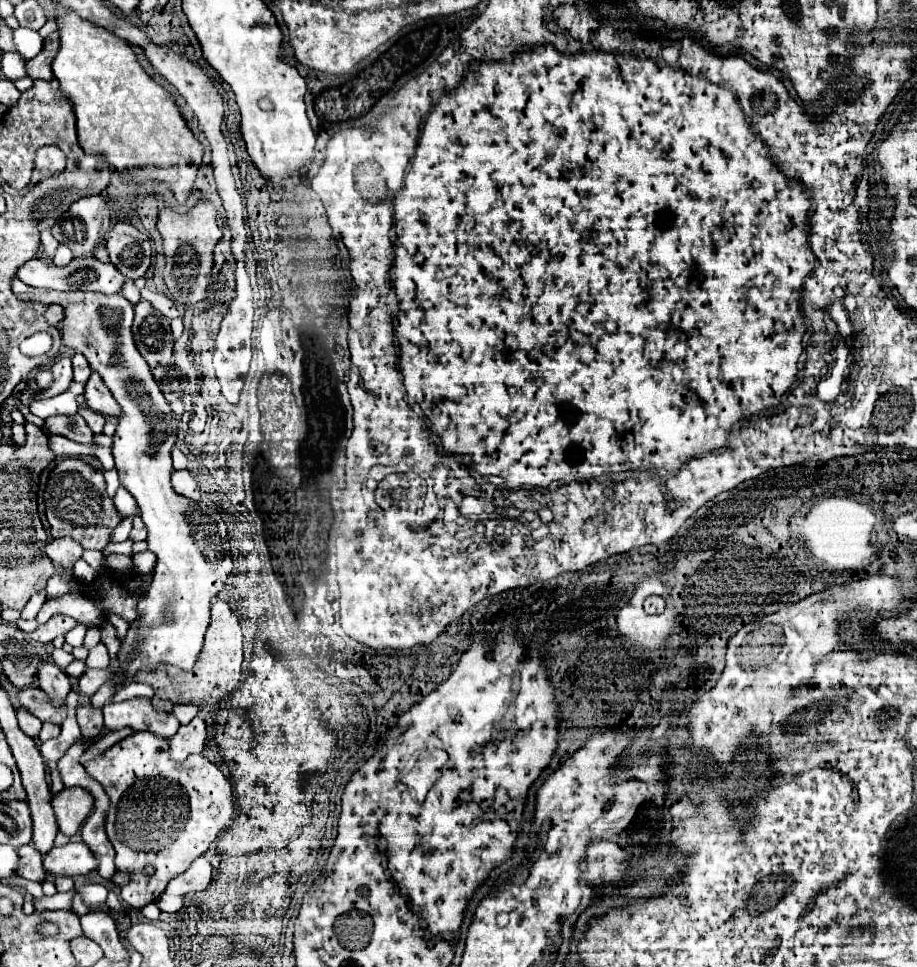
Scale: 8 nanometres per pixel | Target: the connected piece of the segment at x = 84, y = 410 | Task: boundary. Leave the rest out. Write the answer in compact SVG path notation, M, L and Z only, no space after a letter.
M80 407L80 409L78 409L78 413L86 419L88 427L90 427L94 433L102 433L102 427L104 427L104 417L102 417L100 413L96 413L96 411L88 409L88 407Z

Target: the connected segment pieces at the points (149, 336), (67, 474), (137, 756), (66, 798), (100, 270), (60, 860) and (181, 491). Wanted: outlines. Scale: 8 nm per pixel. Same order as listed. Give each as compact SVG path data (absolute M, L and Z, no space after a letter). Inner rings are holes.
M140 299L134 305L134 311L136 317L132 323L132 333L140 355L146 359L150 367L168 365L174 345L170 319L158 313L146 299Z
M76 457L60 459L50 473L52 495L46 501L46 517L50 521L50 533L54 539L72 537L84 549L102 549L110 543L112 531L122 521L112 499L106 495L106 481L100 469Z
M134 731L126 739L112 745L106 753L86 761L84 769L104 785L110 797L112 805L106 815L106 833L116 849L118 871L132 873L132 881L126 887L120 887L120 897L134 909L142 909L144 905L156 901L166 889L166 883L174 875L186 871L186 867L198 855L206 853L208 845L228 825L232 825L232 819L236 815L236 809L232 805L232 785L214 763L210 763L204 755L194 755L182 763L176 763L168 755L166 739L156 737L150 731ZM146 865L154 865L152 875L144 873Z
M66 787L52 797L52 809L56 813L58 827L64 835L72 837L80 831L94 807L94 797L82 787Z
M76 257L72 259L68 265L58 267L52 261L44 261L44 259L30 259L26 261L16 277L24 283L28 283L30 287L42 287L42 289L56 289L56 291L100 291L100 293L118 293L122 289L124 283L124 275L112 265L112 263L102 263L94 257Z
M68 843L62 847L54 847L44 857L44 867L50 875L86 875L98 867L94 853L88 849L86 843Z
M182 469L182 471L174 471L172 473L172 487L178 495L184 495L192 501L198 501L200 499L200 489L198 489L198 483L194 481L194 477Z

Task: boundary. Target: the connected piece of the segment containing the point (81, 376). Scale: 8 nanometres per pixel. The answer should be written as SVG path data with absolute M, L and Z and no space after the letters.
M76 353L76 355L72 357L72 363L74 363L74 381L86 383L86 379L88 379L90 373L92 373L92 369L90 369L88 363L86 363L86 357Z

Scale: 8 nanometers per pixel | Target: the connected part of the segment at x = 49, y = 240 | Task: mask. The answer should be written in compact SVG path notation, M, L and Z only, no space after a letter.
M44 229L44 231L42 231L42 247L44 247L46 257L48 257L48 259L52 259L54 251L56 251L56 247L58 247L58 241L54 239L54 235L52 235L52 231L50 231L50 229Z

